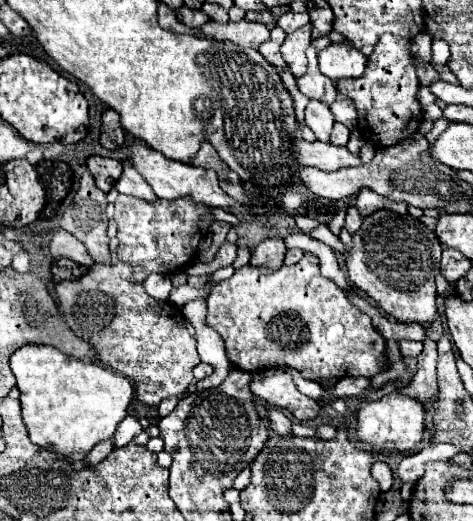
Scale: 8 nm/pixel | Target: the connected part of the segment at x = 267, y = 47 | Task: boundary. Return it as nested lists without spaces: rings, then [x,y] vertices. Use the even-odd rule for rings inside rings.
[[[276,26],[276,28],[272,30],[270,40],[264,42],[258,50],[260,50],[260,54],[262,54],[272,66],[282,68],[282,70],[288,70],[288,64],[284,62],[284,58],[282,58],[282,54],[280,54],[280,46],[282,46],[284,40],[286,40],[286,34]]]

